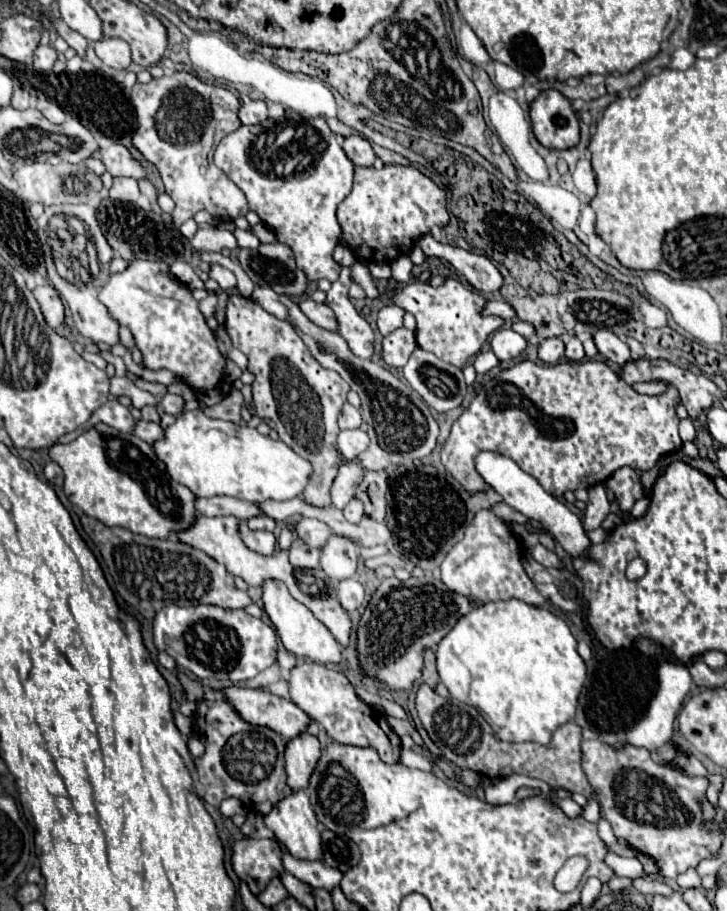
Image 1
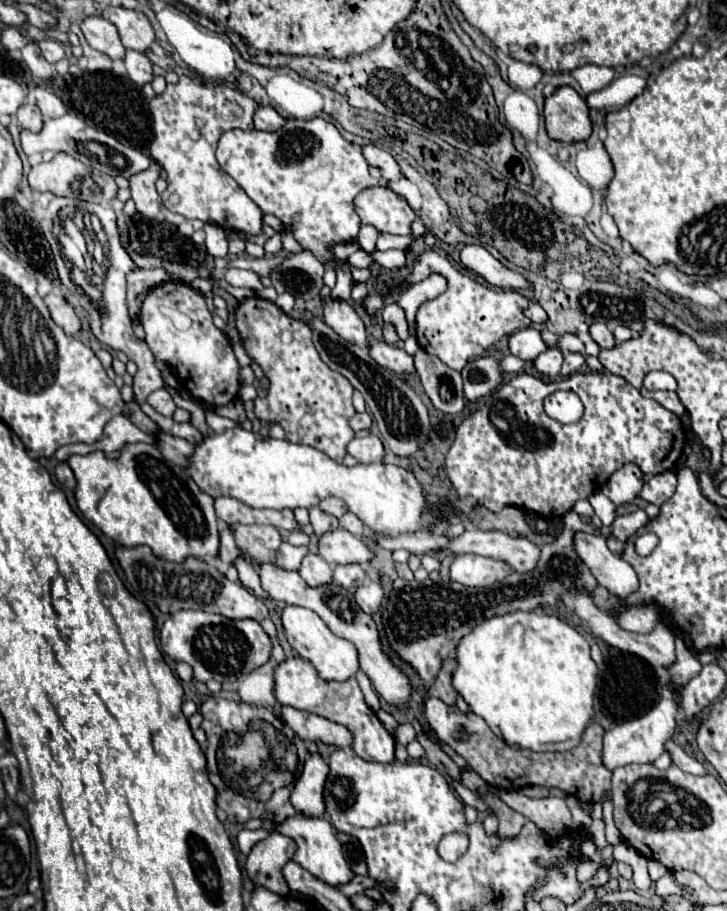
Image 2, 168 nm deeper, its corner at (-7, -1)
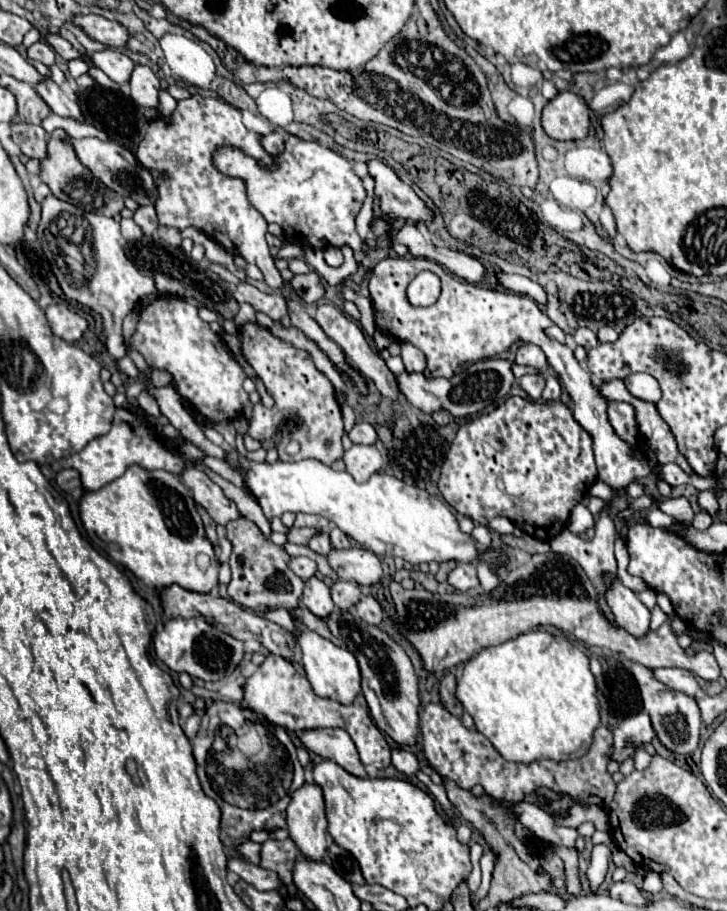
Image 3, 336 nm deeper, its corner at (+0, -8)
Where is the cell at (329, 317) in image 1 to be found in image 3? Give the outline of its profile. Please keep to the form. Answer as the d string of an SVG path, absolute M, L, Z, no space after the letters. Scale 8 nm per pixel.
M319 304L317 310L315 310L315 320L317 320L317 324L325 330L325 334L327 334L329 338L333 338L333 340L343 348L343 352L347 354L347 358L349 358L367 378L371 378L371 380L375 382L377 390L379 390L385 398L397 400L397 398L401 396L401 392L397 390L397 376L385 366L385 360L379 358L379 356L371 350L371 346L367 344L367 340L365 340L361 328L359 328L351 318L347 318L347 316L345 316L337 306L333 306L333 304Z

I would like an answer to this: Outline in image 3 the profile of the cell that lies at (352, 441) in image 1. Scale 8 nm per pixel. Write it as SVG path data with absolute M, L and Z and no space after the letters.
M353 444L351 450L343 454L347 472L357 480L357 482L367 482L371 474L379 472L383 466L383 458L375 446L363 446L363 444Z

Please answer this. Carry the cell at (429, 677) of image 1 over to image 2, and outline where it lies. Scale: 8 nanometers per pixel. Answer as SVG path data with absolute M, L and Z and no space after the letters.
M444 659L442 669L436 675L434 685L428 689L428 695L434 695L434 697L442 699L448 705L454 705L454 701L456 701L456 691L452 687L452 671L454 671L454 667L456 667L454 659Z

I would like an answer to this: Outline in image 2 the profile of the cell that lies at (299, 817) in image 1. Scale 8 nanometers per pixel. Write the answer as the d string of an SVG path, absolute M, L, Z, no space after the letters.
M296 813L292 817L286 817L286 821L282 821L280 825L276 825L276 831L282 833L282 835L288 835L296 841L298 849L294 853L294 861L298 865L302 865L304 869L308 869L314 877L318 877L320 881L336 887L340 883L346 883L352 879L352 871L350 867L346 865L344 861L344 855L342 855L342 847L332 831L332 825L324 819L324 817L306 817L304 813Z

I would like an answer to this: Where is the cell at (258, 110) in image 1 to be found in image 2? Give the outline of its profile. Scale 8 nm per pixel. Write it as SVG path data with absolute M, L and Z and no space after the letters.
M260 105L254 113L254 127L260 131L276 131L284 125L284 119L278 115L278 111L270 105Z

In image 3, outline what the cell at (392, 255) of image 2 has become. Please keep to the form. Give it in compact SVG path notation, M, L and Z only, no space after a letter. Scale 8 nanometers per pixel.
M299 140L295 144L287 144L285 152L275 158L277 170L273 172L261 168L257 160L245 156L237 148L219 148L213 162L223 174L239 176L247 182L251 204L267 222L279 224L285 238L317 250L329 246L339 248L343 244L349 244L353 250L363 250L363 240L355 230L355 218L367 194L361 178L353 174L353 164L341 154L313 140Z

